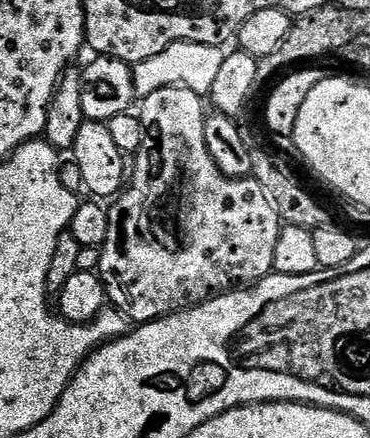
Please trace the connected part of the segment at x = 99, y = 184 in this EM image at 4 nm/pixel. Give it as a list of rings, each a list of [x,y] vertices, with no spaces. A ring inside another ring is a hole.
[[[106,57],[92,58],[92,63],[87,68],[82,68],[81,78],[81,109],[83,110],[84,123],[71,150],[72,157],[79,169],[81,179],[94,198],[116,198],[125,185],[127,164],[125,156],[114,144],[106,121],[117,117],[123,111],[131,111],[136,106],[135,73],[130,63],[123,63],[119,59]],[[91,119],[100,119],[91,121]]]

